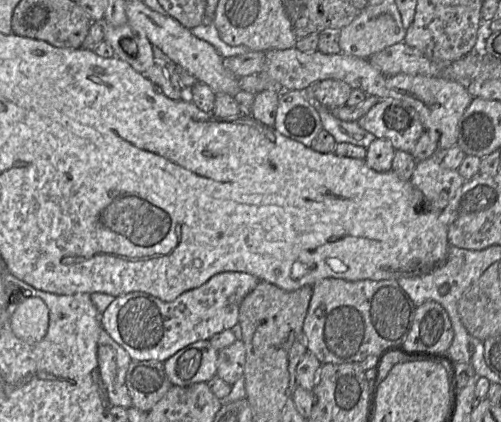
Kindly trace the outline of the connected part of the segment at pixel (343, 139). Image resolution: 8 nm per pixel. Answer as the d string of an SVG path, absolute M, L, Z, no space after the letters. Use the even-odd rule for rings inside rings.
M314 101L313 105L320 116L323 129L333 136L336 143L351 143L367 149L376 138L373 134L361 128L357 121L342 121L323 105Z

